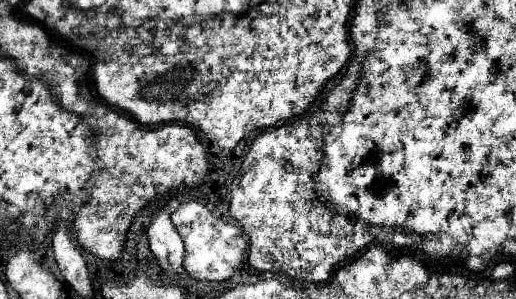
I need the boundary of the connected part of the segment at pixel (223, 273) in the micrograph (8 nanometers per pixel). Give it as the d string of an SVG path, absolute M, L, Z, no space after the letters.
M201 201L181 203L179 209L171 213L171 221L177 227L179 235L183 237L185 243L183 267L191 277L201 281L225 281L235 273L247 249L247 241L239 227L223 223L221 219L213 217L211 211Z

